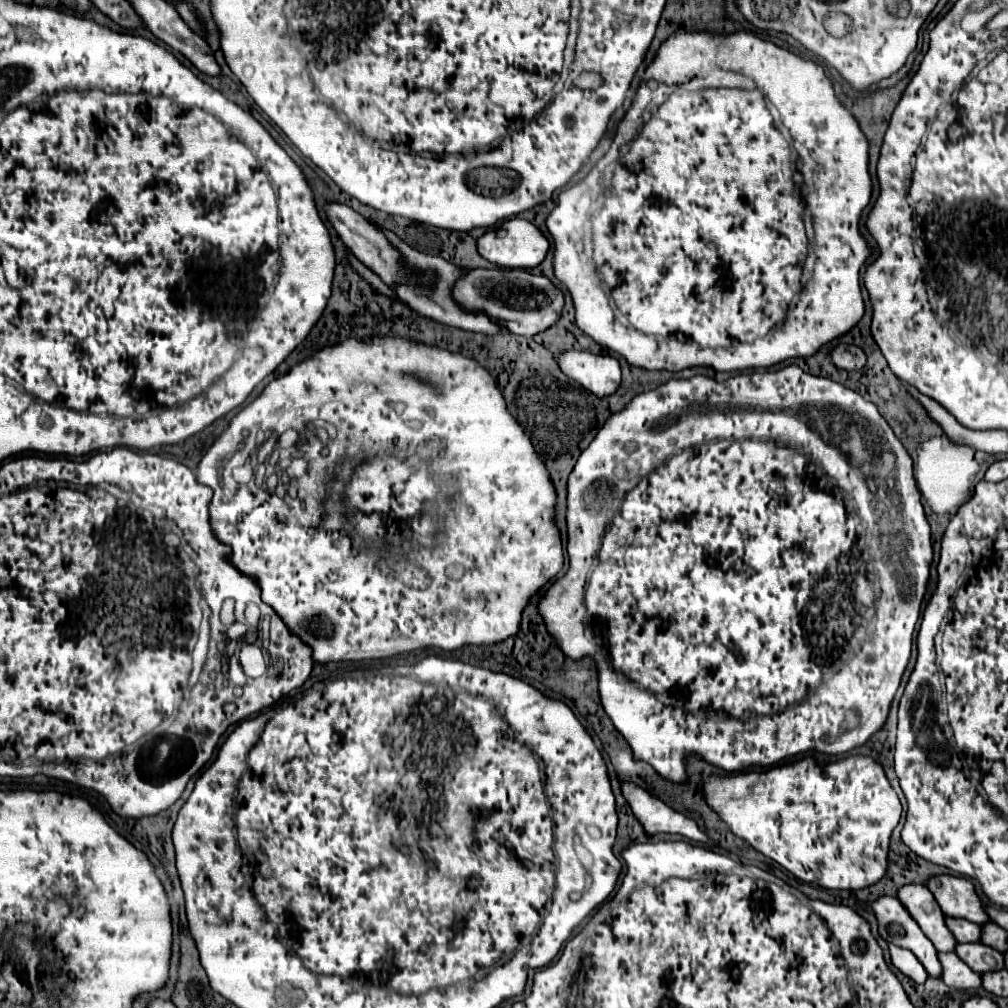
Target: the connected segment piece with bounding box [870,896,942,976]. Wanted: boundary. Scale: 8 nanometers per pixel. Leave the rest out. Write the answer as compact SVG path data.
M896 896L876 898L872 904L872 912L878 920L878 932L890 944L912 950L920 962L924 964L930 976L940 976L942 968L938 962L938 952L930 944L930 940L922 934L918 924L910 918L906 908L898 902Z

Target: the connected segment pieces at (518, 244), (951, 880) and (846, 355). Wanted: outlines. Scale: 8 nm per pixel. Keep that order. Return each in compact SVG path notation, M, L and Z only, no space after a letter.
M512 218L502 222L500 228L486 232L480 240L478 240L478 252L490 260L492 264L500 266L500 268L508 268L508 270L520 270L520 268L536 268L544 262L546 254L550 250L550 242L548 238L528 220L522 218Z
M940 874L938 878L930 878L926 886L946 916L964 918L974 924L986 924L990 920L970 880L962 876Z
M838 344L830 350L830 358L836 368L842 370L860 370L866 364L866 354L858 346L852 344Z

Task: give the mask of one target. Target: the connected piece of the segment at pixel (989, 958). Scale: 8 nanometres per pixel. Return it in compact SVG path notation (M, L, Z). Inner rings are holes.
M968 942L968 944L958 944L954 948L958 958L962 958L974 972L990 972L990 970L1002 970L1004 968L1004 958L998 950L992 950L990 946L982 942Z

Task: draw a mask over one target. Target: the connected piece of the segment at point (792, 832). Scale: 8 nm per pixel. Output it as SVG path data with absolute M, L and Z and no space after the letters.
M848 756L824 766L816 764L814 758L804 758L766 772L708 776L704 796L736 836L750 842L752 848L784 866L796 878L826 890L858 890L876 884L884 876L890 834L902 812L882 766L868 756Z

